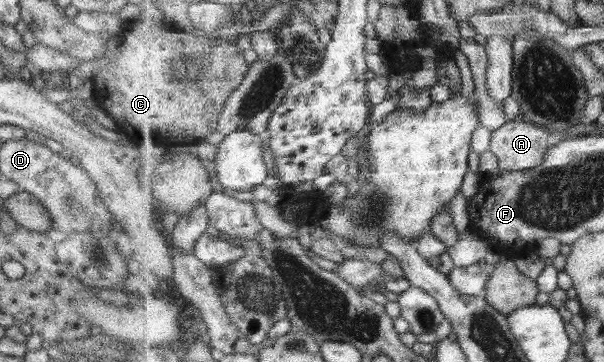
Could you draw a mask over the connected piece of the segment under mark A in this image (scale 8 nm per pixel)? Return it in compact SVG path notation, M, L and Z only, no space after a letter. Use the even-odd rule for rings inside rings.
M521 118L506 121L493 132L489 150L497 157L498 167L523 171L543 163L548 144L548 131Z

